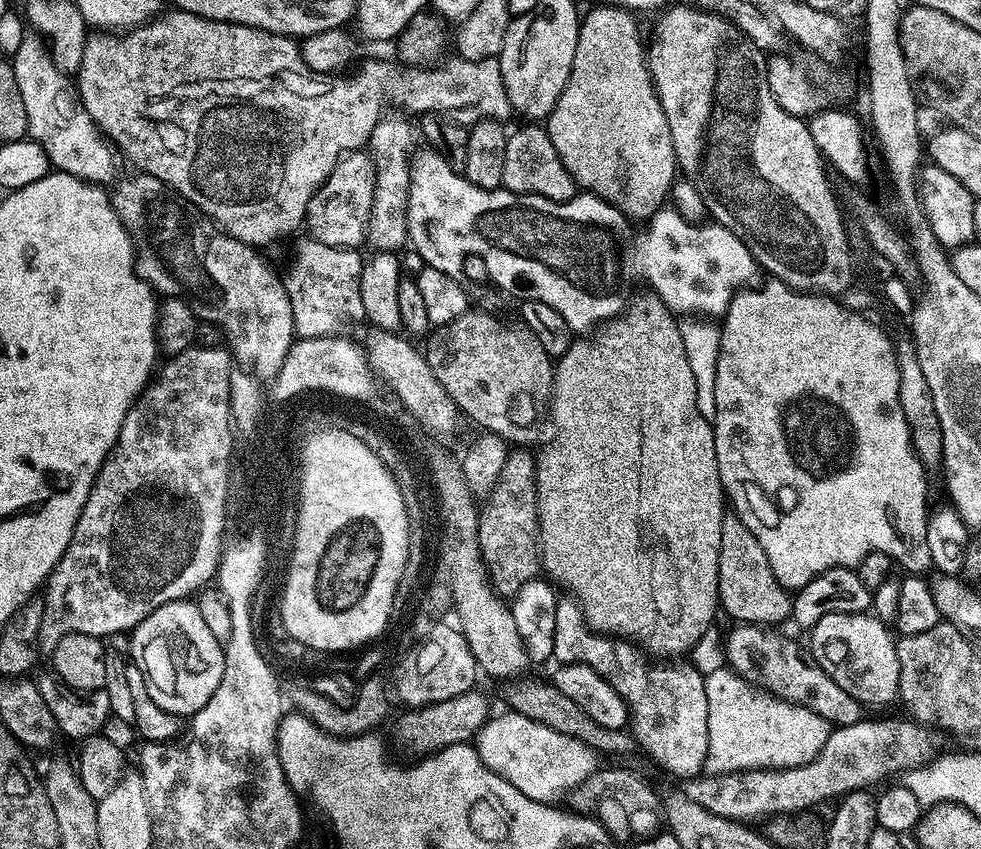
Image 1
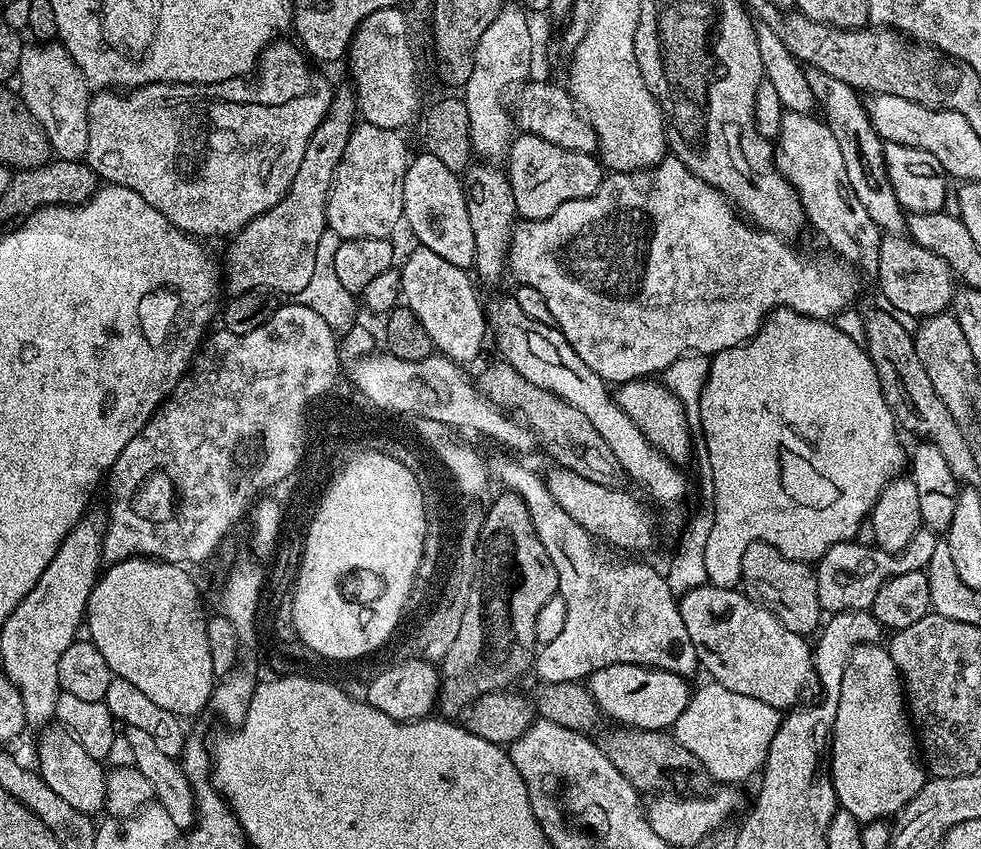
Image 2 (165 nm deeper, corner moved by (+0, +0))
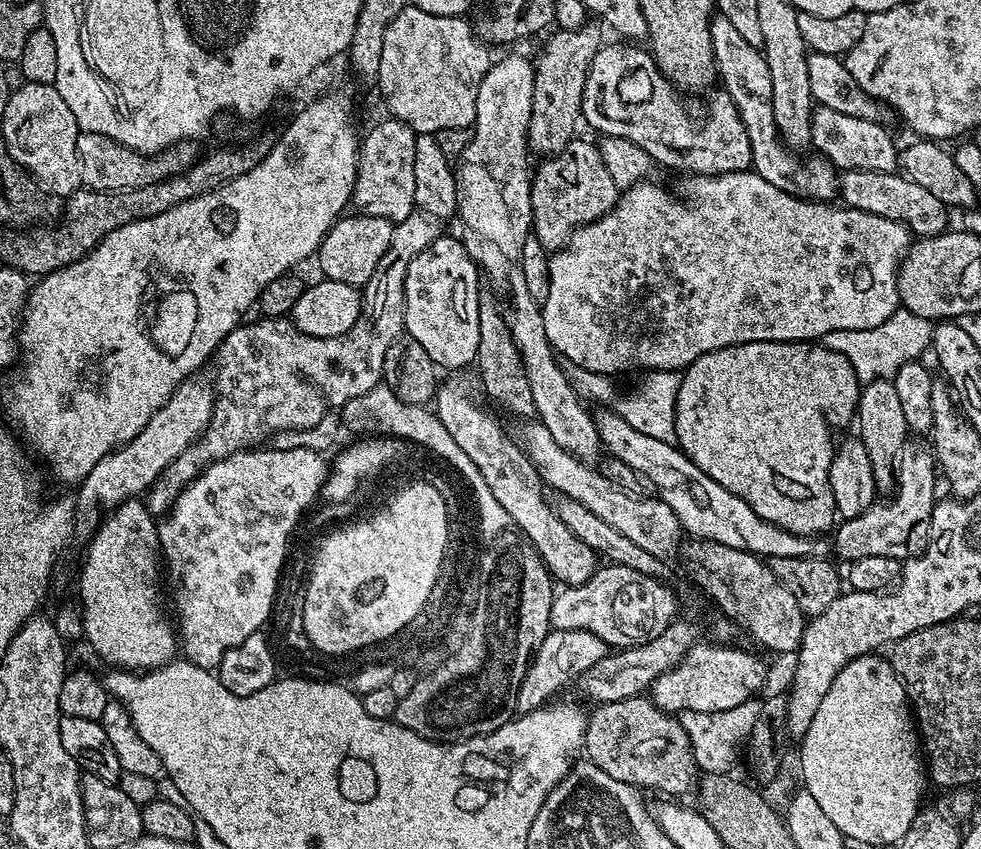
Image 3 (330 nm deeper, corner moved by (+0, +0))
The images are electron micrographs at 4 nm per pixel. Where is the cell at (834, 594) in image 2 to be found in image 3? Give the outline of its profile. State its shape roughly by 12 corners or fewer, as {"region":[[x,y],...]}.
{"region":[[908,442],[893,500],[843,521],[844,562],[903,562],[928,547],[938,465]]}

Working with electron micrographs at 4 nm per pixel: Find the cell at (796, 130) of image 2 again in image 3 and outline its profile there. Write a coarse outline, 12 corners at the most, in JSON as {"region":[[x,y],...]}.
{"region":[[713,15],[717,77],[750,138],[753,171],[783,192],[833,201],[837,169],[800,162],[777,134],[769,64]]}

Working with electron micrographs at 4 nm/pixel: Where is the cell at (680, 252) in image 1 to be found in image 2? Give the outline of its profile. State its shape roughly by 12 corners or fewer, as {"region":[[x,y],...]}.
{"region":[[675,158],[508,243],[609,385],[832,320],[853,269]]}

